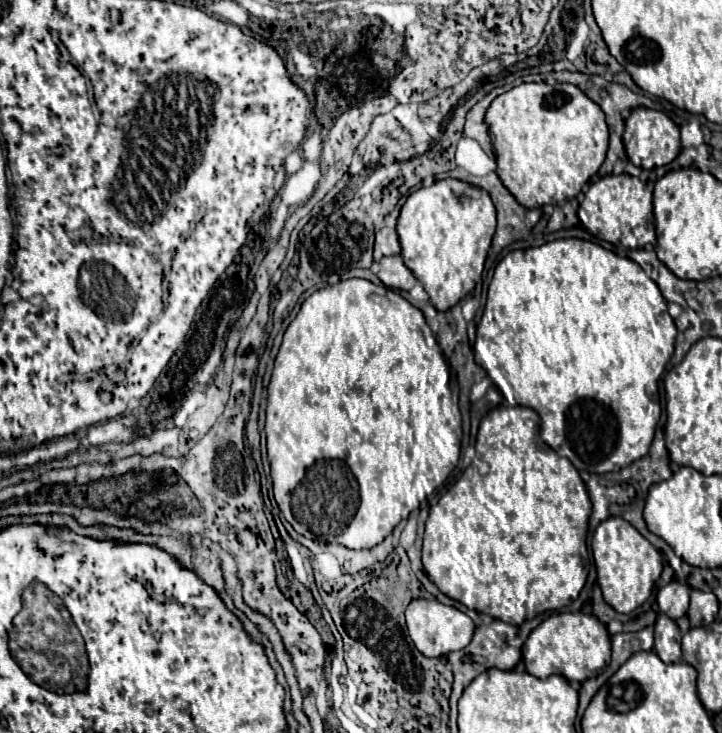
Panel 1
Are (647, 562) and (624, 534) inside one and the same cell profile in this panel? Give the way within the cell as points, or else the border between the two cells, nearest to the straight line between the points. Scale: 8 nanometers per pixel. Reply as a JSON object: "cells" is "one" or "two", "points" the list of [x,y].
{"cells":"one","points":[[640,557]]}

